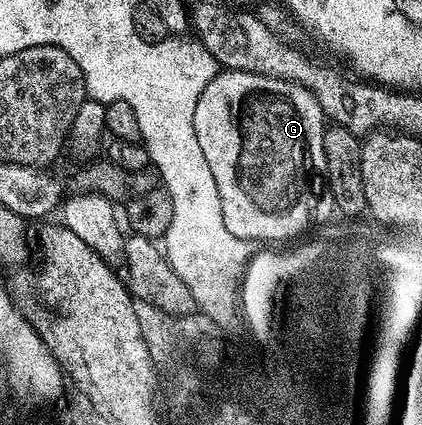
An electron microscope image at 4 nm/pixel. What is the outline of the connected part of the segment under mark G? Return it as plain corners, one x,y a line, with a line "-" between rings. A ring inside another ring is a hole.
221,69
210,80
210,84
206,84
206,88
202,88
202,96
198,96
198,108
194,108
194,136
198,136
198,144
202,147
202,156
206,156
206,164
210,164
210,172
214,172
214,184
218,184
218,196
222,200
224,223
226,228
230,228
230,232
234,236
246,238
249,242
263,244
278,242
283,244
301,237
317,224
324,224
329,221
327,218
334,214
334,207
332,205
332,193
328,191
328,180
324,176
322,136
324,135
325,125
324,113
318,102
314,100
314,96
310,92
306,92
306,88
302,88
296,82
278,80
254,72

